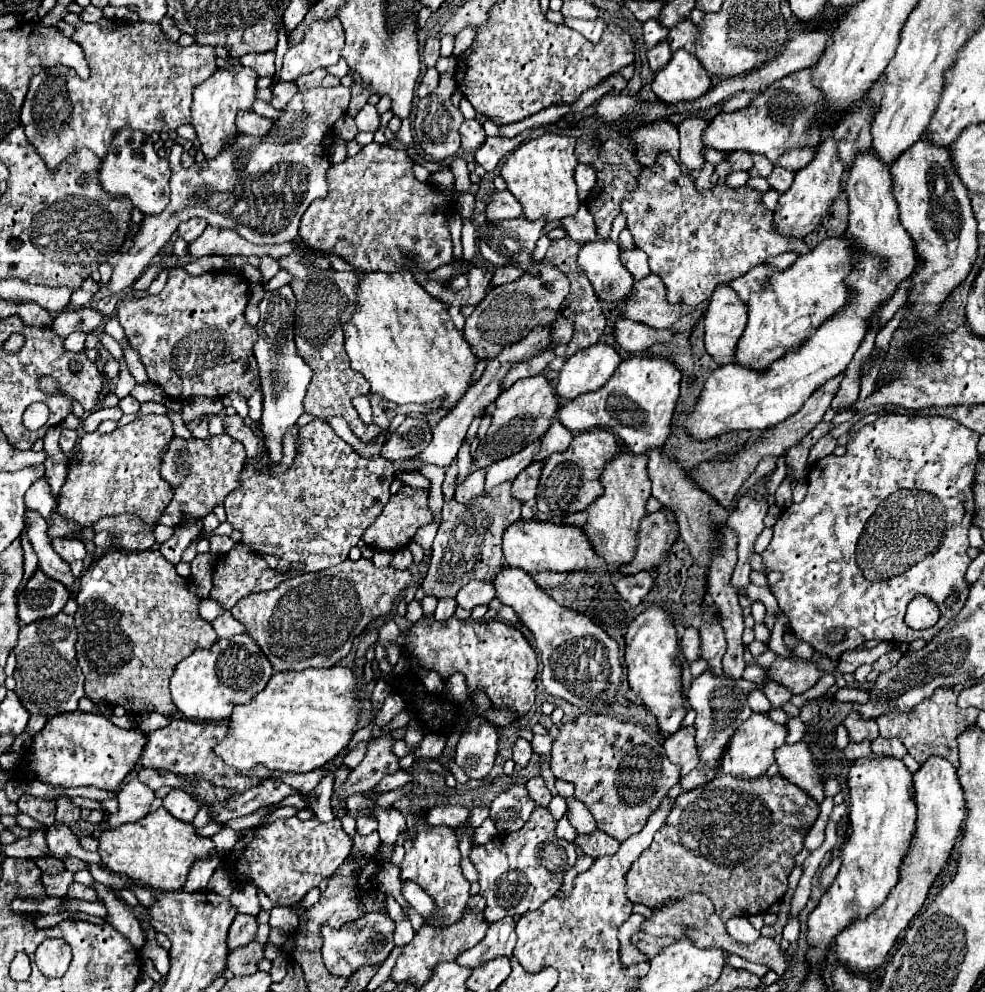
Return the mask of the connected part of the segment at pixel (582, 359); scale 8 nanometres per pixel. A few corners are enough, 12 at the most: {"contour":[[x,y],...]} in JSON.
{"contour":[[602,342],[560,370],[556,394],[572,400],[602,388],[622,358]]}

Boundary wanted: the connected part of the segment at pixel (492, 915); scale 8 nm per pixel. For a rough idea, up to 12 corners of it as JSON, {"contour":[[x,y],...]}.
{"contour":[[548,808],[470,850],[488,924],[554,898],[576,864]]}

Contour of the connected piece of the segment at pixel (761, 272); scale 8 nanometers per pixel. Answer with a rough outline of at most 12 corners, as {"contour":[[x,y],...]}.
{"contour":[[760,264],[730,286],[742,302],[748,294],[762,290],[768,276],[778,268]]}

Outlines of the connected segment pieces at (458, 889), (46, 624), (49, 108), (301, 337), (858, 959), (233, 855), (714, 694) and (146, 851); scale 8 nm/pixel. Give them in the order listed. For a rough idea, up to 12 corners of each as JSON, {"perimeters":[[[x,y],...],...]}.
{"perimeters":[[[418,816],[404,842],[400,880],[416,882],[440,910],[430,926],[462,918],[470,882],[456,834]],[[74,618],[20,628],[14,692],[30,714],[78,710]],[[80,22],[90,78],[30,80],[28,142],[56,170],[122,128],[190,124],[212,46]],[[294,240],[278,260],[298,300],[294,340],[314,370],[304,408],[374,440],[350,400],[370,384],[344,352],[356,272]],[[956,768],[914,774],[916,832],[900,880],[836,936],[838,960],[876,970],[924,906],[966,816]],[[340,820],[238,832],[226,860],[296,906],[350,854]],[[710,672],[694,678],[688,704],[700,764],[682,792],[708,784],[734,730],[750,718],[748,694]],[[164,808],[104,830],[110,872],[180,890],[210,838]]]}

